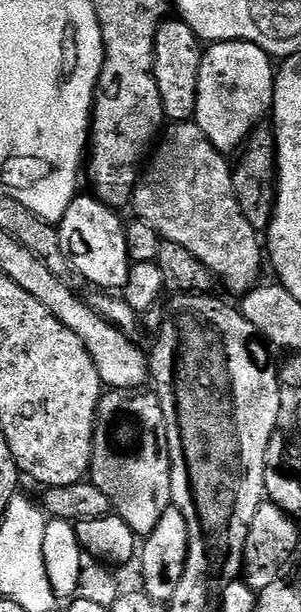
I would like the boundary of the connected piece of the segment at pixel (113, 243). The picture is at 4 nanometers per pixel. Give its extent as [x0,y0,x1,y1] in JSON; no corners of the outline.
[56,194,131,290]

